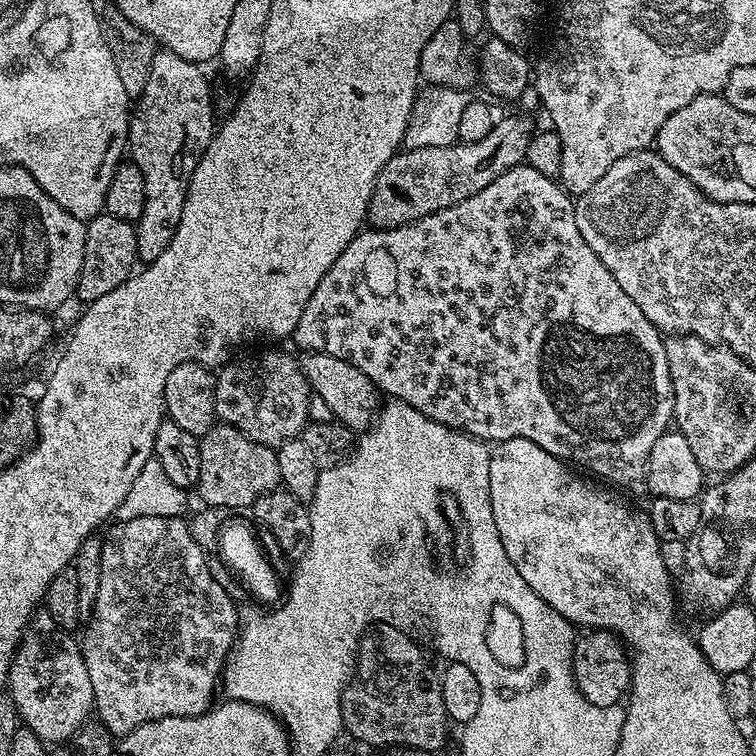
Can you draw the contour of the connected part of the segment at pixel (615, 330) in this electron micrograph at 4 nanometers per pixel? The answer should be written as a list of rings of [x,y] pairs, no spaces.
[[[526,162],[506,170],[502,178],[494,178],[486,190],[478,190],[478,194],[458,202],[458,206],[438,210],[401,228],[360,231],[350,246],[338,254],[334,266],[322,274],[322,282],[318,282],[314,294],[310,294],[310,302],[306,302],[302,318],[298,318],[295,340],[305,353],[325,352],[339,360],[349,360],[372,379],[381,393],[389,392],[391,399],[414,406],[414,410],[426,414],[426,418],[442,422],[442,426],[459,428],[468,436],[485,442],[526,438],[562,461],[589,468],[594,475],[609,480],[604,481],[609,485],[632,488],[639,480],[641,483],[648,475],[648,459],[654,442],[669,431],[674,420],[676,395],[670,382],[665,337],[652,325],[650,318],[630,302],[630,294],[614,282],[614,274],[602,266],[598,254],[594,254],[586,238],[582,238],[573,197],[553,177],[538,174],[538,170]]]

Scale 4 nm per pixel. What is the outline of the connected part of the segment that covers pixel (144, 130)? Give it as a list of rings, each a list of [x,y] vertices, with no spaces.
[[[156,51],[154,62],[150,62],[150,78],[146,78],[146,86],[135,101],[134,111],[128,122],[126,148],[130,153],[131,163],[142,170],[142,182],[146,182],[146,206],[142,206],[142,218],[134,224],[136,254],[144,262],[156,260],[158,254],[162,254],[162,250],[170,246],[170,238],[174,238],[174,230],[178,230],[178,222],[182,218],[182,206],[186,202],[186,190],[190,186],[194,166],[198,166],[200,155],[212,141],[212,92],[208,89],[204,71],[201,65],[186,58],[178,58],[178,54]]]

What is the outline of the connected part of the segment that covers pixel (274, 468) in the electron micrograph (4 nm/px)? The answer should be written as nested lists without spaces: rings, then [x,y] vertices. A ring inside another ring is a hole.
[[[223,422],[213,423],[212,429],[200,441],[200,483],[198,493],[207,507],[231,510],[251,509],[260,496],[265,496],[280,484],[276,449],[254,442],[245,432]]]

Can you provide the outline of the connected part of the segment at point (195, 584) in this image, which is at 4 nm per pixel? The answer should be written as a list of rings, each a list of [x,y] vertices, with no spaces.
[[[183,515],[130,518],[113,523],[107,529],[108,536],[103,537],[102,582],[84,640],[82,636],[82,651],[90,674],[95,715],[116,738],[130,735],[146,722],[207,712],[217,699],[224,665],[236,642],[238,605],[214,582],[206,553],[192,537],[189,521],[184,519]]]

